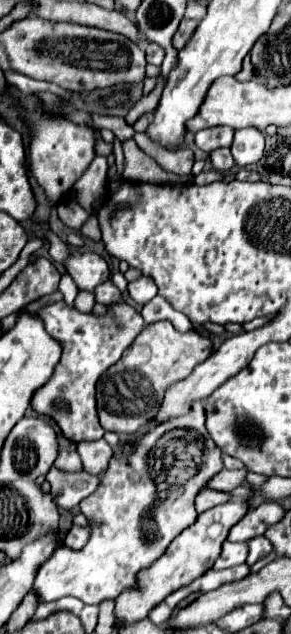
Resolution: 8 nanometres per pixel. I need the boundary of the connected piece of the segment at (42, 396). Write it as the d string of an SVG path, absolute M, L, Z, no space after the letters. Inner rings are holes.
M55 302L39 308L35 316L39 316L45 330L57 342L61 342L61 360L55 366L51 380L43 384L43 388L39 388L39 392L35 392L31 398L31 408L41 416L53 418L69 442L79 444L83 440L103 438L105 432L99 424L95 408L95 384L99 376L121 358L125 348L143 330L143 318L125 302L111 304L103 316L93 312L83 314L75 308L69 308L65 302ZM107 358L111 358L111 362Z

